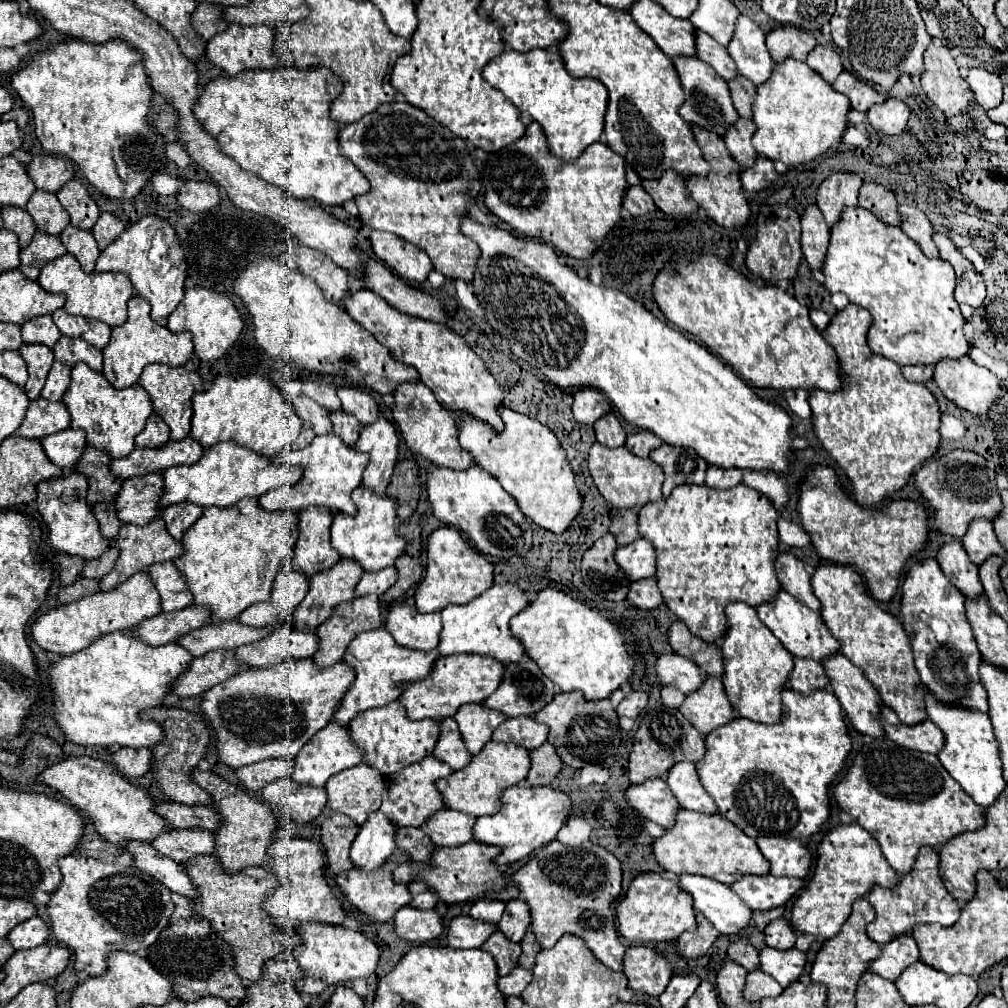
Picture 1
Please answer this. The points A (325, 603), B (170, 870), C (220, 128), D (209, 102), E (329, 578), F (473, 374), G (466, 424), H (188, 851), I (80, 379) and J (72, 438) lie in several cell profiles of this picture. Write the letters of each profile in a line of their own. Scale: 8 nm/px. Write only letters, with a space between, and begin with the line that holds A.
A E
B
C D
F
G
H
I
J

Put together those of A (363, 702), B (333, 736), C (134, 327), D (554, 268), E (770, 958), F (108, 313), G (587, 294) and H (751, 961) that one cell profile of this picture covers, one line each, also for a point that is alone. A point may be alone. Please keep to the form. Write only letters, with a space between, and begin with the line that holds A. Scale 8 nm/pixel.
A
B
C
D G
E
F
H

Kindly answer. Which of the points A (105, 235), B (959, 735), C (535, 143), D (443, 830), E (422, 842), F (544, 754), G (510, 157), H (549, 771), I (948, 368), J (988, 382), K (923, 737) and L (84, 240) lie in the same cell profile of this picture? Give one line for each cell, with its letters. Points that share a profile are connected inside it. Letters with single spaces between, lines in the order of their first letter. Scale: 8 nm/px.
A
B
C G
D
E
F H
I J
K
L

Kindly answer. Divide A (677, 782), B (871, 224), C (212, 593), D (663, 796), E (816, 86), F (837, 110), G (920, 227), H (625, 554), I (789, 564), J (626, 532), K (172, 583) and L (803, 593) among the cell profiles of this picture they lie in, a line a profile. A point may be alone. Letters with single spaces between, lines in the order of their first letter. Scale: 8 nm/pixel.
A
B
C
D
E F
G
H
I L
J
K

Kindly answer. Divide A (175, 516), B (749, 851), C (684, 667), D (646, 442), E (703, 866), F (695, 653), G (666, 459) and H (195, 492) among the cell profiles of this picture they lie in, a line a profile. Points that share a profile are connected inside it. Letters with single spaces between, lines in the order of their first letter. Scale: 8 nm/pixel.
A
B E
C
D
F
G
H

